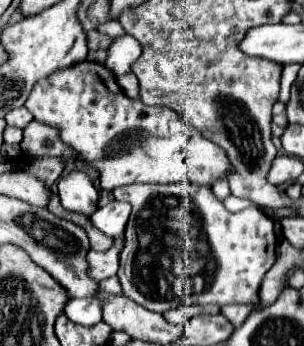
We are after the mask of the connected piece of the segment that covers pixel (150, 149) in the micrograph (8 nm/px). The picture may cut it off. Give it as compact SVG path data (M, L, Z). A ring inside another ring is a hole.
M83 60L81 64L73 64L69 68L61 68L61 72L53 72L53 76L45 76L45 80L37 80L33 92L29 94L25 108L33 114L35 120L41 120L47 126L59 130L59 138L73 148L77 154L73 160L81 160L83 164L95 168L101 176L101 188L113 190L117 186L147 182L147 184L175 184L185 178L191 184L213 186L217 180L227 178L229 174L229 158L225 152L207 140L197 128L185 124L177 112L165 106L145 106L141 100L133 100L125 96L121 86L115 82L115 74L105 64L93 64L91 60Z

